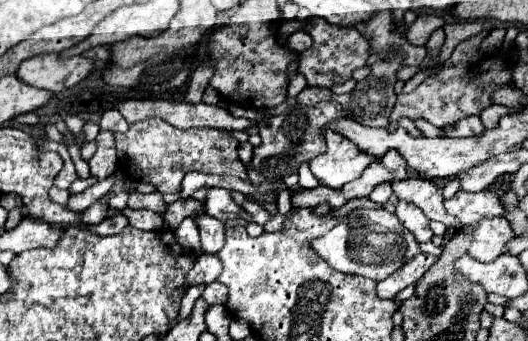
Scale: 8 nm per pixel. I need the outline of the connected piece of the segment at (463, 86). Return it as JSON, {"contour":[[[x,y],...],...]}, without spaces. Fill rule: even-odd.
{"contour":[[[478,34],[472,36],[470,40],[462,42],[456,46],[456,50],[452,52],[452,56],[446,60],[444,68],[438,74],[428,76],[416,90],[408,92],[408,94],[398,94],[396,98],[396,106],[392,110],[392,118],[390,118],[390,130],[398,128],[396,122],[398,118],[424,118],[430,124],[442,128],[446,124],[454,124],[460,118],[466,118],[470,114],[480,114],[486,106],[490,106],[490,96],[492,96],[492,88],[486,88],[484,92],[480,92],[480,86],[496,82],[496,88],[508,84],[512,80],[512,76],[508,74],[508,62],[504,62],[500,56],[488,56],[488,54],[480,54],[480,42],[486,34]]]}

